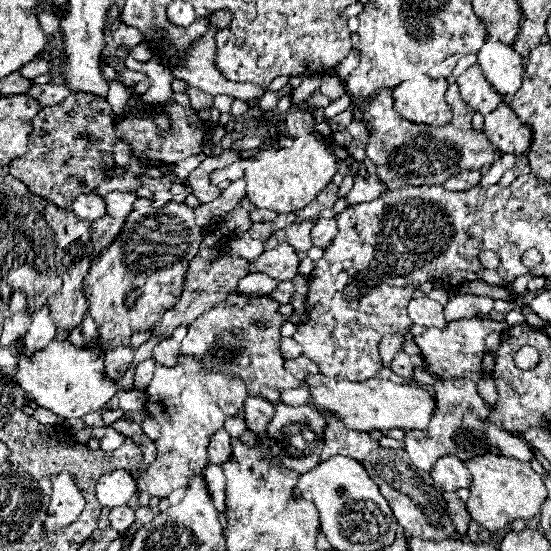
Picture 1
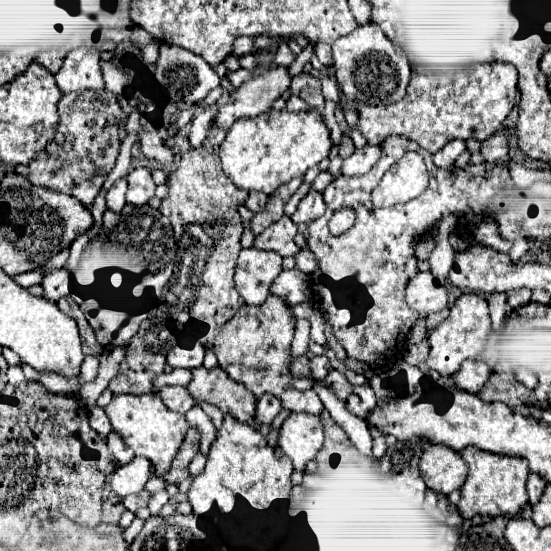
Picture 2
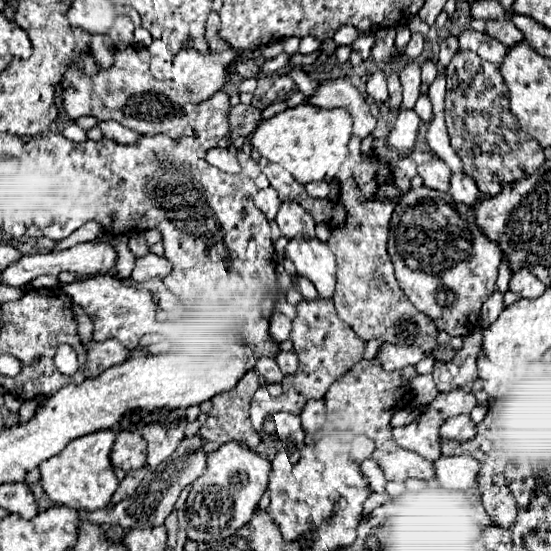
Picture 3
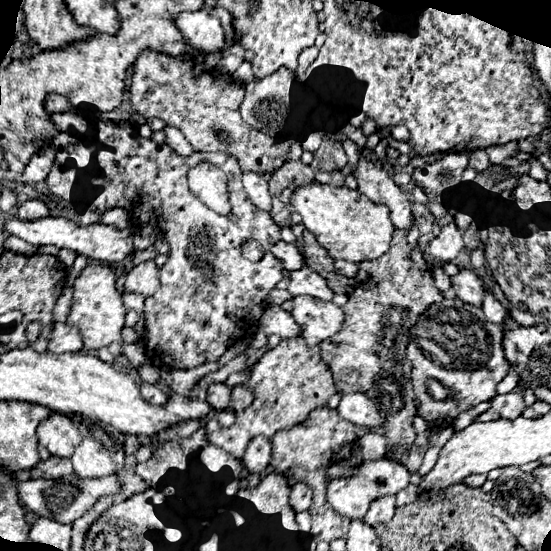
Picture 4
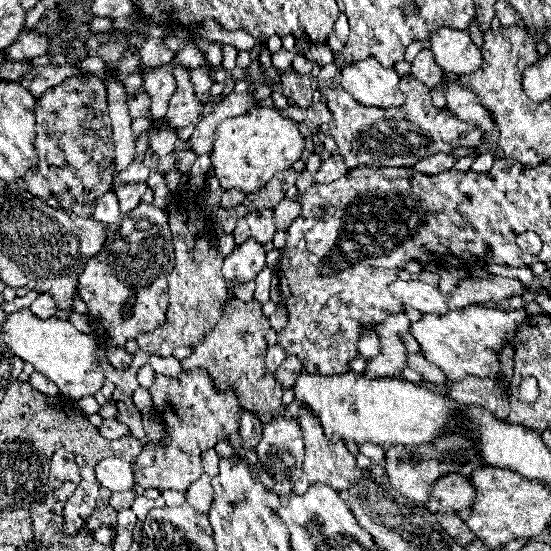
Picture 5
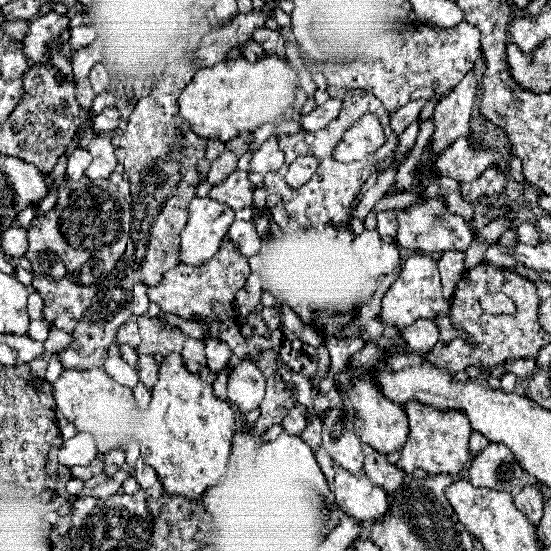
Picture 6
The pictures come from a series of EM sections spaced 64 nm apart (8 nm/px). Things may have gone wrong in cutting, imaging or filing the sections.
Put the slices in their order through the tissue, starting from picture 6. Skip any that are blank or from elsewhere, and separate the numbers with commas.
6, 2, 4, 3, 5, 1

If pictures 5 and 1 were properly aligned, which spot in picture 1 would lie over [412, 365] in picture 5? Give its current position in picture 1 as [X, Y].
[417, 371]

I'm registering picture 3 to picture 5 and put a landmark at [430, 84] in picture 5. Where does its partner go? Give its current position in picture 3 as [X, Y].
[119, 52]

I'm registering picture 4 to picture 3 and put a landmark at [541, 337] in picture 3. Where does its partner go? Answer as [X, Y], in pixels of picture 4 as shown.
[492, 459]

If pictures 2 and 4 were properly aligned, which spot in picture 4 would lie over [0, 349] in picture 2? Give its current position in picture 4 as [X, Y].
[519, 466]

